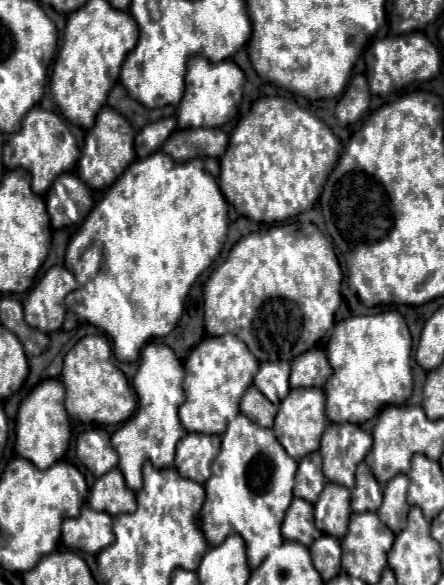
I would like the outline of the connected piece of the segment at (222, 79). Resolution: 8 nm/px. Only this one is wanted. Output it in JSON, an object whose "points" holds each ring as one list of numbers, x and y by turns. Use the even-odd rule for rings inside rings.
{"points":[[192,57,186,73,186,93,178,107,178,127,220,127,230,121,234,107,242,101,244,73,234,61,210,63,202,57]]}

